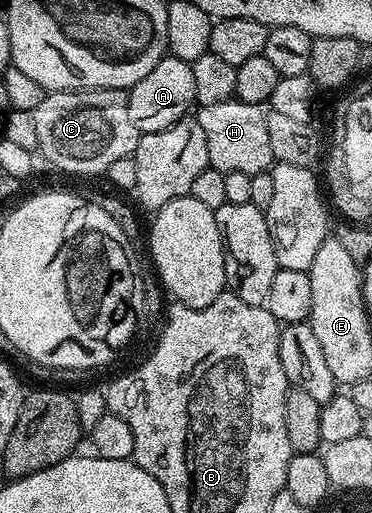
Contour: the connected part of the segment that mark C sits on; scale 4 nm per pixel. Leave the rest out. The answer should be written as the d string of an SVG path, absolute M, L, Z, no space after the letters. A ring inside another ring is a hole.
M87 88L69 92L50 92L43 95L40 106L34 111L38 152L46 155L50 164L55 164L62 172L75 172L78 176L94 176L105 173L116 158L133 156L138 145L139 131L136 122L128 115L127 93L117 88Z

